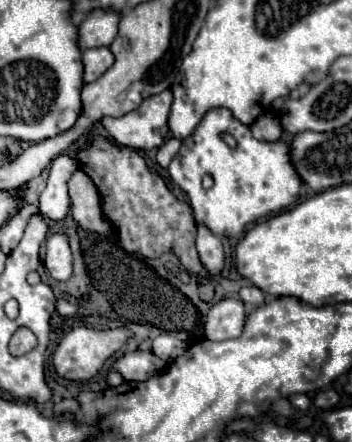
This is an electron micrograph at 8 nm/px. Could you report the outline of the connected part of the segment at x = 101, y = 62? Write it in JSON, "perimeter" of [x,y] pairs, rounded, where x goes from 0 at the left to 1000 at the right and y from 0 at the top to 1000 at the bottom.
{"perimeter":[[[270,106],[259,115],[236,115],[236,188],[281,179],[281,170],[293,170],[293,161],[304,161],[321,138],[327,133],[310,106]]]}

